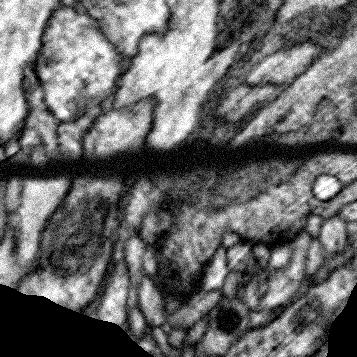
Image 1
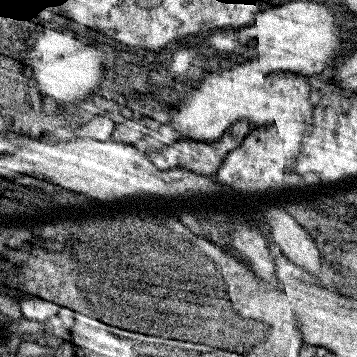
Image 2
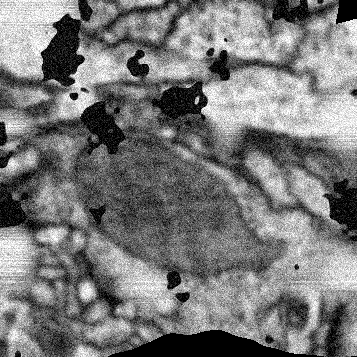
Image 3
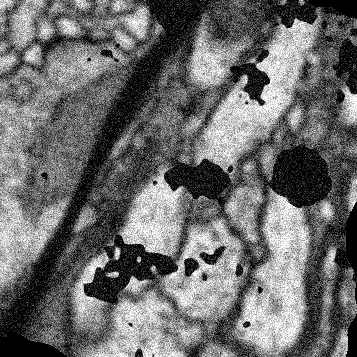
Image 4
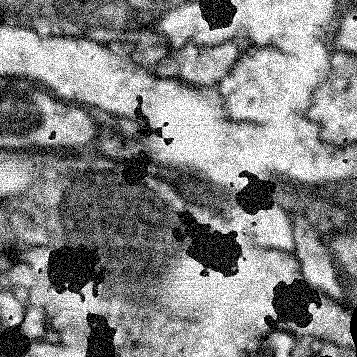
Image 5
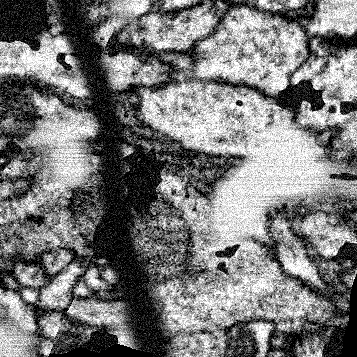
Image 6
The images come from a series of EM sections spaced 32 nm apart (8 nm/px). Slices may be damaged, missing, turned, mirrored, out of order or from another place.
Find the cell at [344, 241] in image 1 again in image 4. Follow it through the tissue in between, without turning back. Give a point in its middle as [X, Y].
[20, 32]

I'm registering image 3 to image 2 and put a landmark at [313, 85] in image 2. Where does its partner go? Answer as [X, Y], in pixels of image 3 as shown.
[268, 5]

